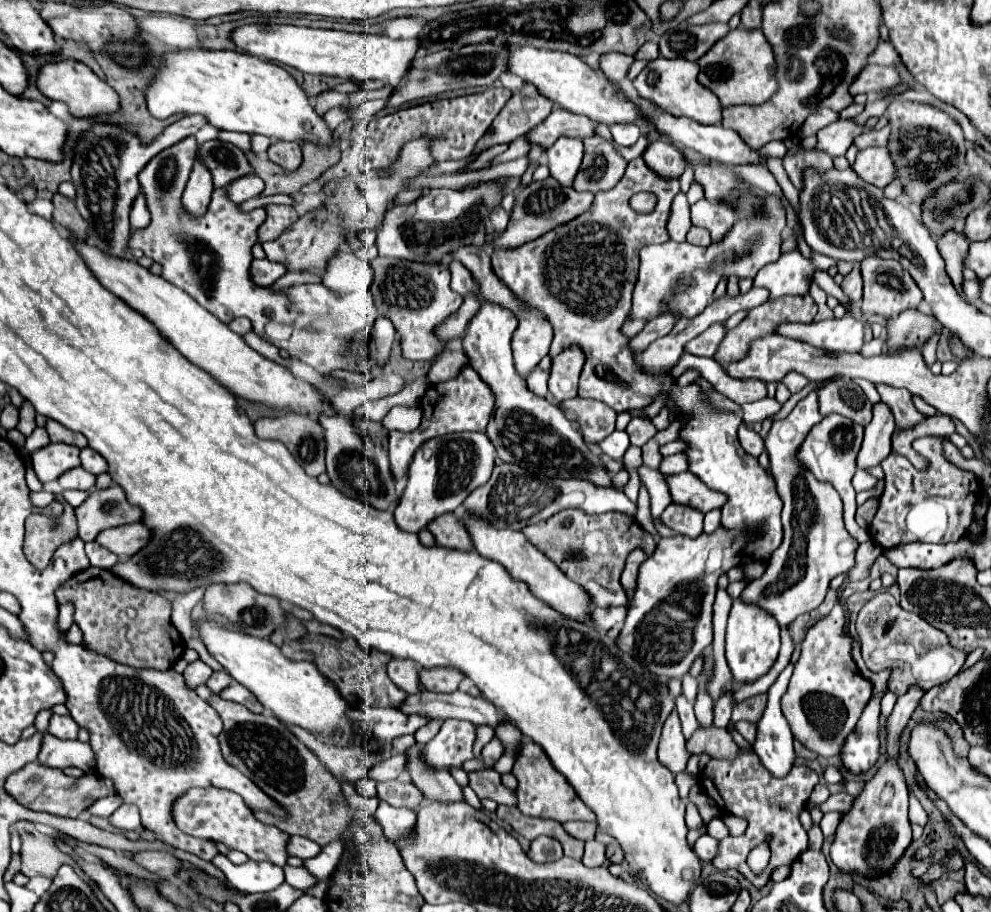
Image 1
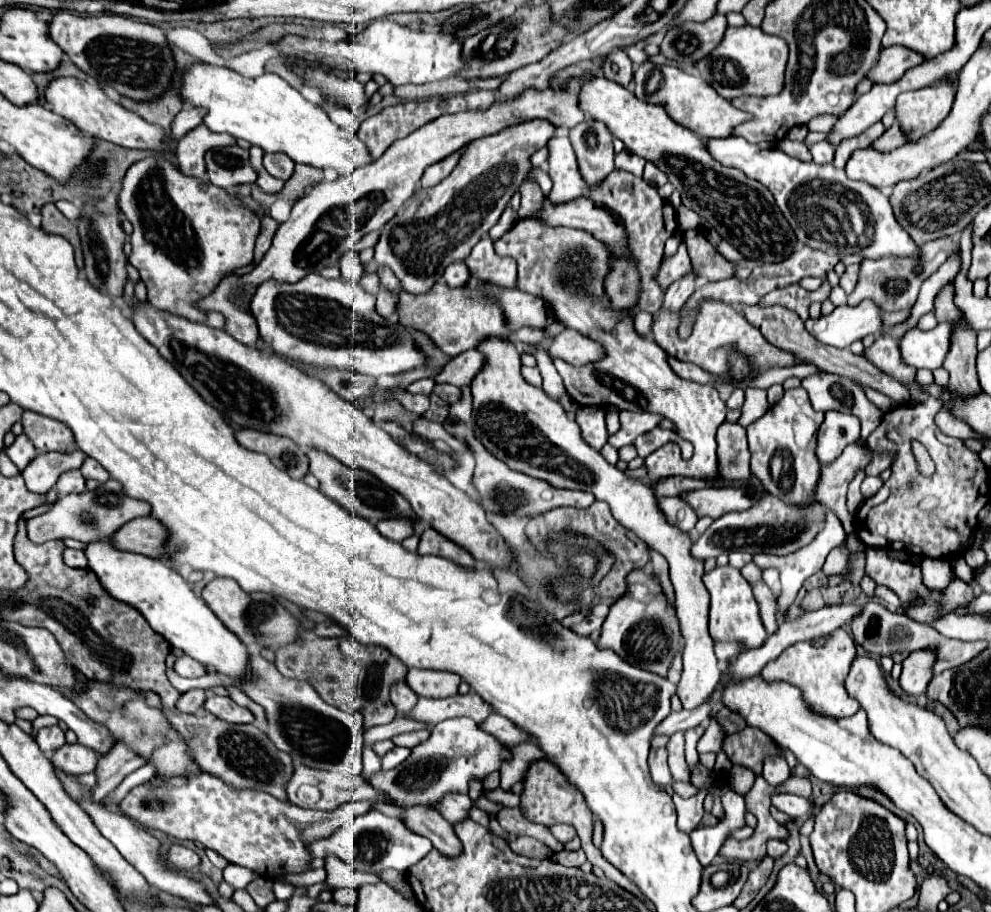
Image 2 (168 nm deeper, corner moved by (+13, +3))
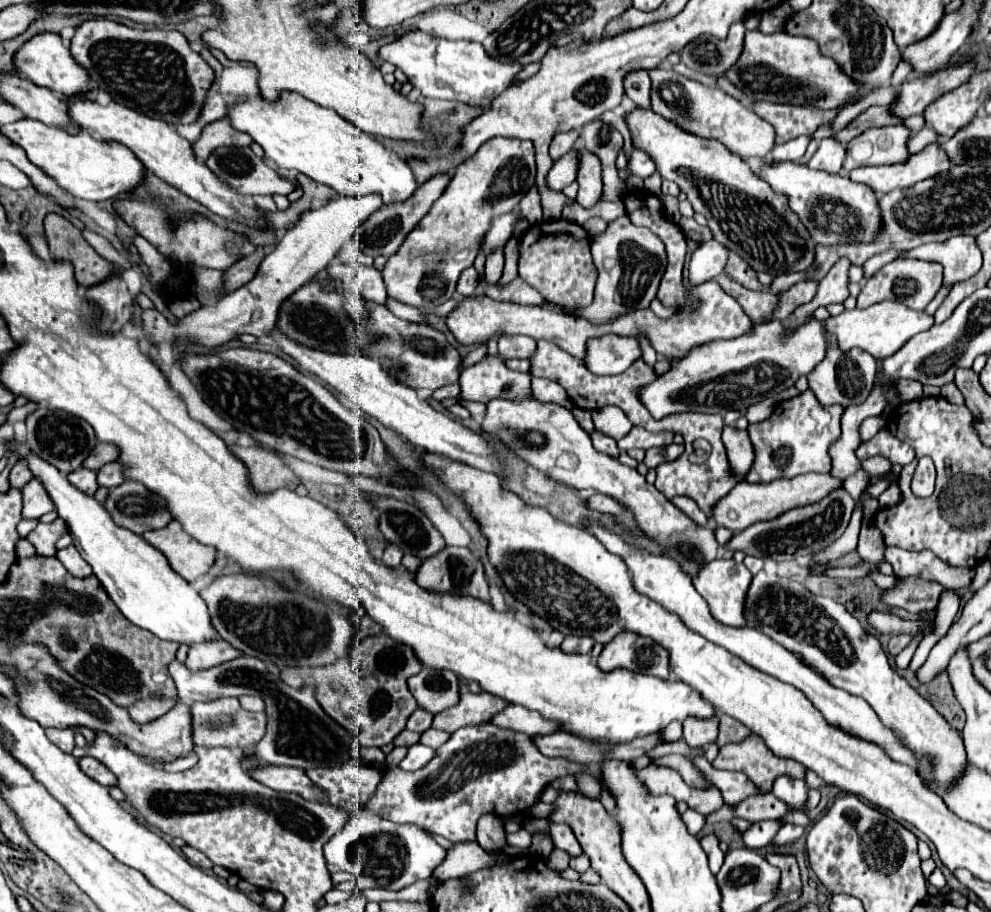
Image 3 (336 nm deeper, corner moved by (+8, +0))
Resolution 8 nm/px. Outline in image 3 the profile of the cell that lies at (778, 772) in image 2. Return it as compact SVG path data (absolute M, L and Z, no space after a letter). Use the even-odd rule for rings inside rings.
M788 776L778 778L772 792L776 798L786 802L792 812L804 812L804 806L808 804L808 786L804 780L790 780Z

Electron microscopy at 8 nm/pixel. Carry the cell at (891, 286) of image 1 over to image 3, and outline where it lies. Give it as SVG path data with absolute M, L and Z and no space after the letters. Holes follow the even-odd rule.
M916 258L894 260L866 280L866 284L858 296L858 308L868 308L882 300L894 300L894 302L902 302L914 310L924 310L928 306L928 302L940 290L942 280L944 280L944 268L938 262L926 262L926 260L916 260Z

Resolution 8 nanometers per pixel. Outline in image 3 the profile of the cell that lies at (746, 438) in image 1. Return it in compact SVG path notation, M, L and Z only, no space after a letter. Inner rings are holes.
M724 426L722 440L734 472L738 472L738 476L746 476L746 472L750 470L750 464L754 462L754 450L748 438L748 432L736 426Z

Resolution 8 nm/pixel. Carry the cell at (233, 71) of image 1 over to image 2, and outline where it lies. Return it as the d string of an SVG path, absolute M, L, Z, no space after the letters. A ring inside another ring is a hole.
M211 63L187 65L181 77L179 97L183 103L207 111L203 125L215 133L229 133L235 139L245 139L267 153L287 153L293 161L313 165L319 169L333 167L341 175L371 163L365 145L357 135L349 135L337 127L321 105L313 105L301 97L277 73L263 73L261 77L247 79L229 67Z

